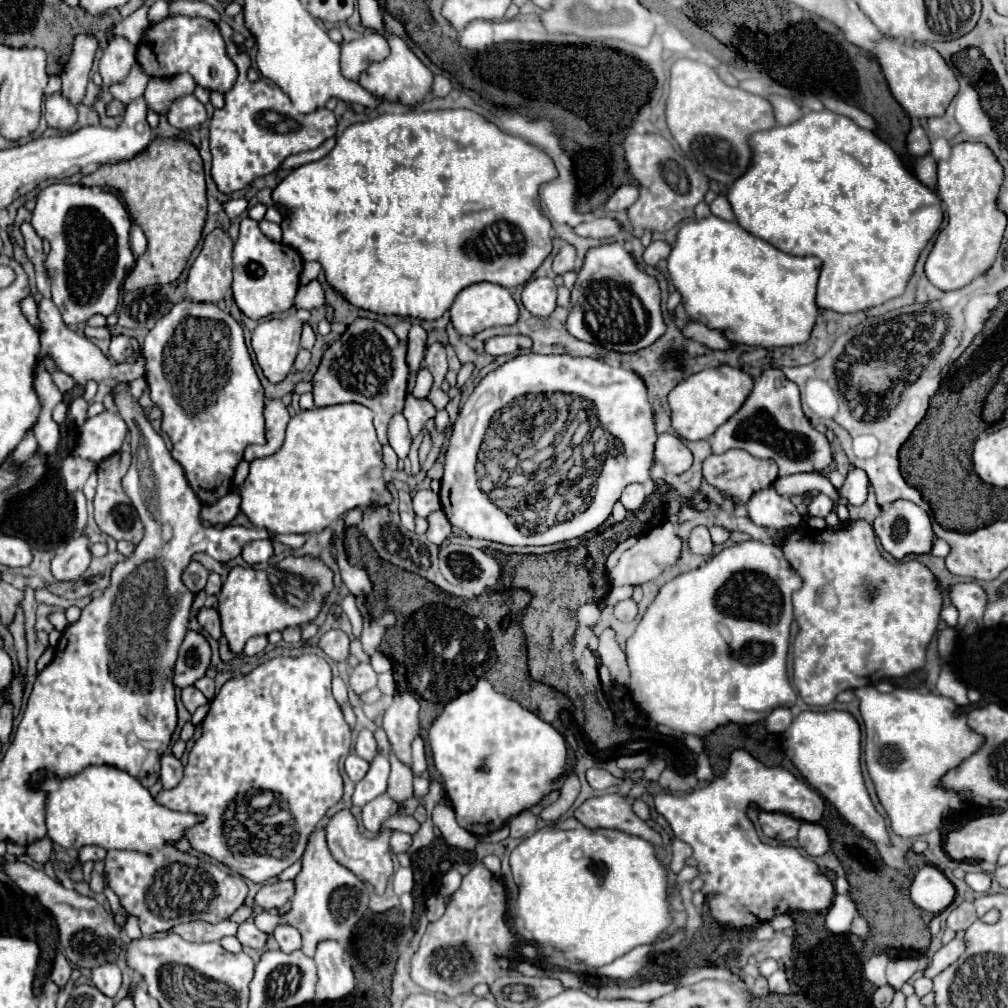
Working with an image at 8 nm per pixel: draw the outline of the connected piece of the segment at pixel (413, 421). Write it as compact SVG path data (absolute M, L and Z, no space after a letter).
M408 396L406 398L406 406L404 406L404 418L408 420L408 430L410 430L410 436L416 438L424 424L434 418L436 414L436 408L428 402L428 400L418 400L414 396Z

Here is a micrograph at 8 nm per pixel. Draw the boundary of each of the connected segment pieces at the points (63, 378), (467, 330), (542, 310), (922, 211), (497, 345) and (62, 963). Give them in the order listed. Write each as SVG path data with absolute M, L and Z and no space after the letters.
M54 370L52 378L56 380L56 386L58 386L62 392L68 392L68 390L72 390L72 388L76 386L74 378L70 378L68 374L62 374L62 372L58 372L58 370Z
M478 282L478 284L472 284L472 286L464 288L456 296L456 300L450 308L450 318L452 318L454 330L460 336L476 336L478 332L482 332L486 328L514 324L518 320L518 306L516 306L508 288L492 284L492 282Z
M532 278L522 290L522 304L534 316L550 316L556 308L556 284L552 278Z
M820 110L820 112L806 112L800 120L788 124L788 126L774 126L770 130L762 130L762 132L754 132L748 138L748 144L752 148L752 158L750 158L750 168L734 180L734 186L728 188L726 198L734 210L736 222L750 234L770 242L772 246L788 252L788 254L796 254L796 256L818 256L822 260L822 268L820 268L820 278L818 278L818 288L816 288L816 306L818 308L828 308L834 310L838 314L854 314L860 310L868 310L872 306L880 306L892 298L902 296L906 282L910 280L912 272L914 272L914 264L920 256L920 252L924 250L924 246L928 244L928 240L938 232L944 212L942 212L942 202L938 198L936 192L932 192L930 188L926 188L916 176L912 176L900 162L900 158L896 156L896 152L884 142L880 140L874 132L860 128L858 124L854 124L850 118L830 112L830 110Z
M494 336L484 342L484 352L490 356L512 354L516 350L528 350L532 340L528 336Z
M58 952L56 960L54 960L54 968L52 968L52 980L62 988L66 984L66 980L70 978L70 972L72 972L70 962L66 960L66 956L62 952Z

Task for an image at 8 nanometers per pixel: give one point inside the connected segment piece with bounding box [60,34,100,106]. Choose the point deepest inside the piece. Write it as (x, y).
(76, 73)

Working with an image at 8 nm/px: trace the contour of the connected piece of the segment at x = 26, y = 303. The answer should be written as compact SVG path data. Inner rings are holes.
M32 296L24 298L24 300L20 302L20 306L22 306L22 312L26 314L28 322L36 328L36 302L34 302L34 298L32 298Z

